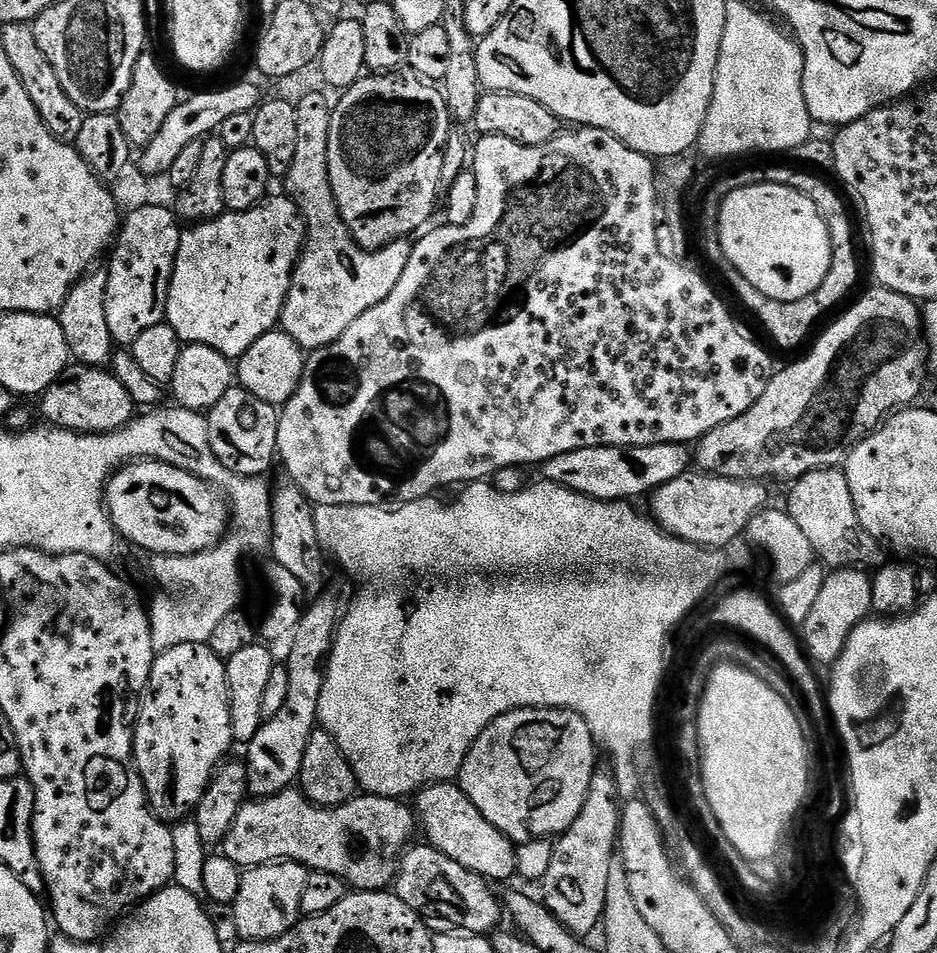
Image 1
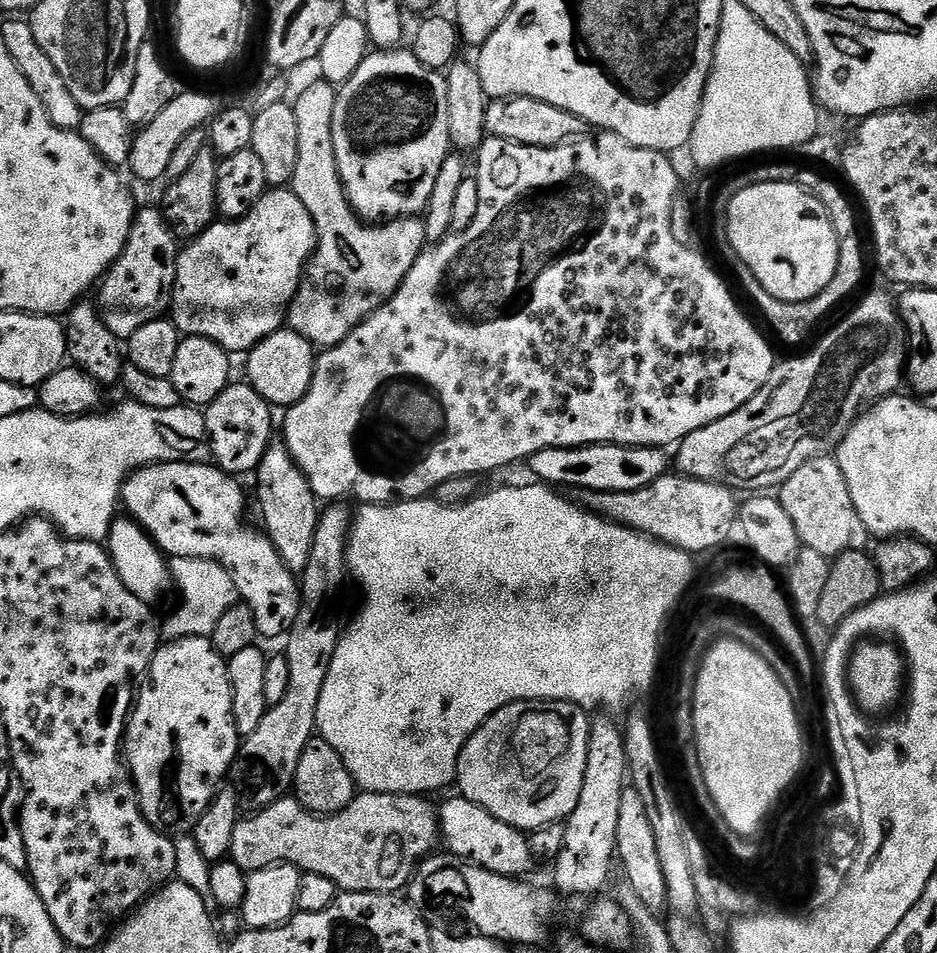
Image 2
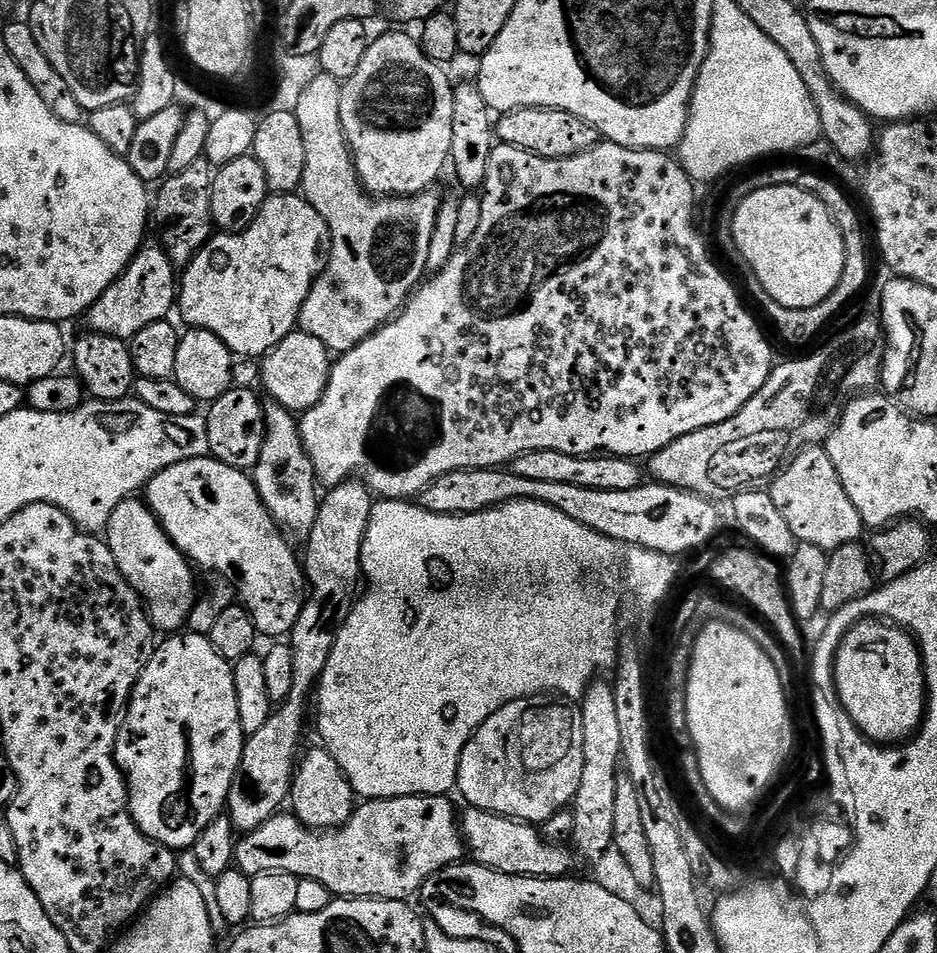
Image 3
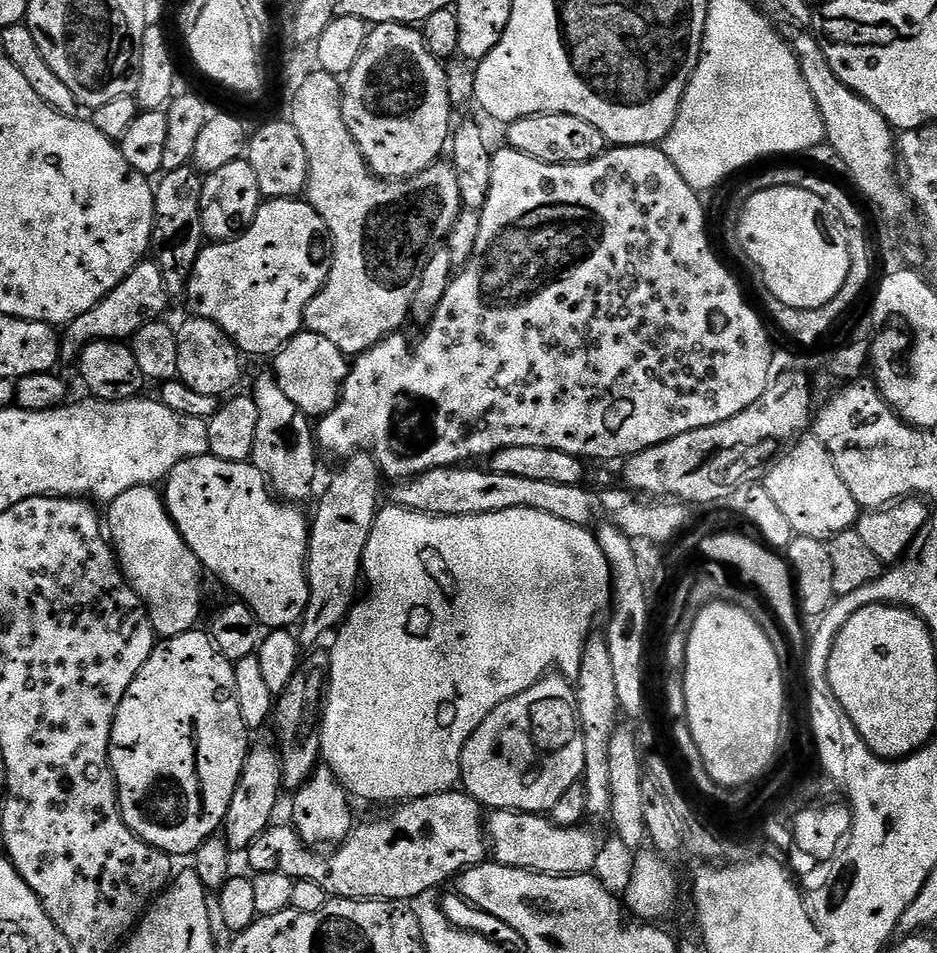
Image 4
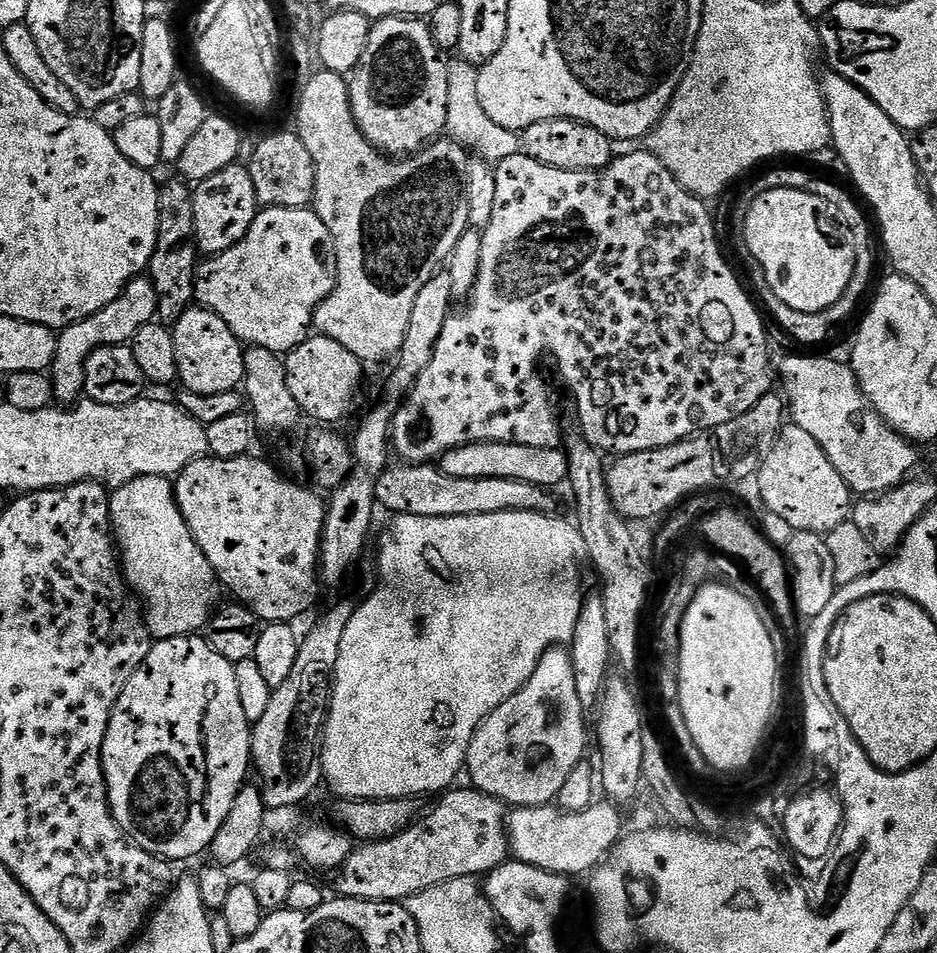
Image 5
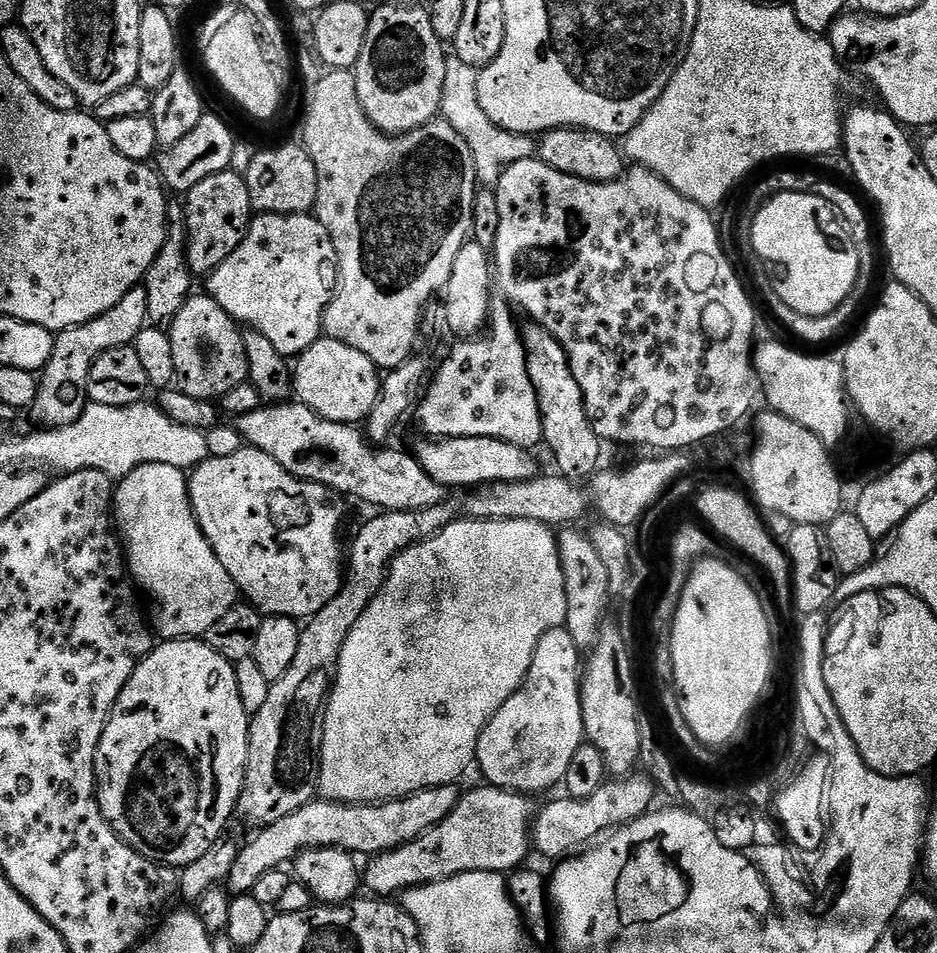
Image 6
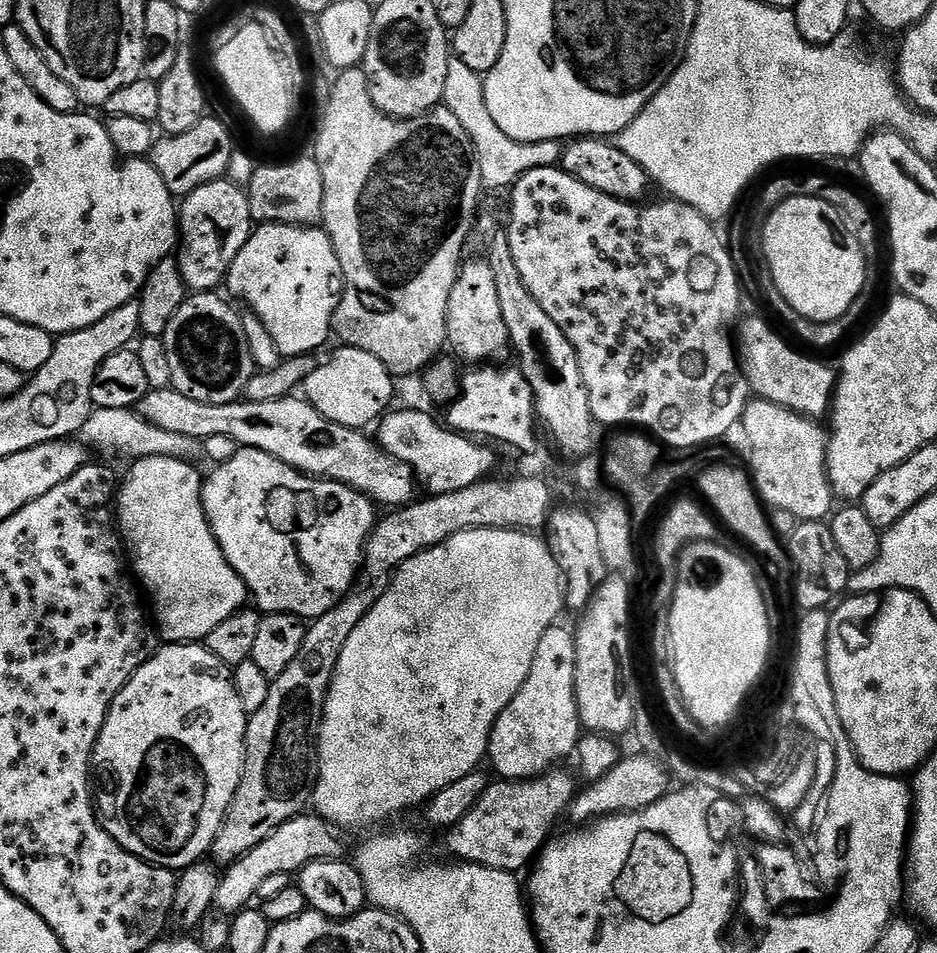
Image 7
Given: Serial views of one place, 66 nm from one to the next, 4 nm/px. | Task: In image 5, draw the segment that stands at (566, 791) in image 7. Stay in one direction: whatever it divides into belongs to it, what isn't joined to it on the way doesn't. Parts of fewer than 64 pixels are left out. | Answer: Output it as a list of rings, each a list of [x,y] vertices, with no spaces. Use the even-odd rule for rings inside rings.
[[[474,787],[459,788],[445,791],[437,799],[441,800],[425,816],[423,813],[398,835],[391,836],[389,840],[374,840],[353,847],[350,858],[338,869],[338,875],[335,877],[336,888],[340,891],[337,893],[349,900],[406,902],[422,890],[430,890],[439,884],[467,876],[480,878],[505,863],[510,856],[505,805]]]

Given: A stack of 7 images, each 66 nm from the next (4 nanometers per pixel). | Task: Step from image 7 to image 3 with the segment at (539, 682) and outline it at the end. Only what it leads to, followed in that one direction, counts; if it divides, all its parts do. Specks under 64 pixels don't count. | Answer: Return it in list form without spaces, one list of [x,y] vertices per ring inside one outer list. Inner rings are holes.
[[[548,694],[527,696],[490,714],[470,742],[466,742],[458,762],[456,788],[464,795],[465,805],[478,808],[481,812],[493,812],[495,816],[508,816],[511,820],[540,826],[555,812],[563,812],[571,805],[578,794],[578,782],[582,782],[583,761],[582,714],[579,707]]]

